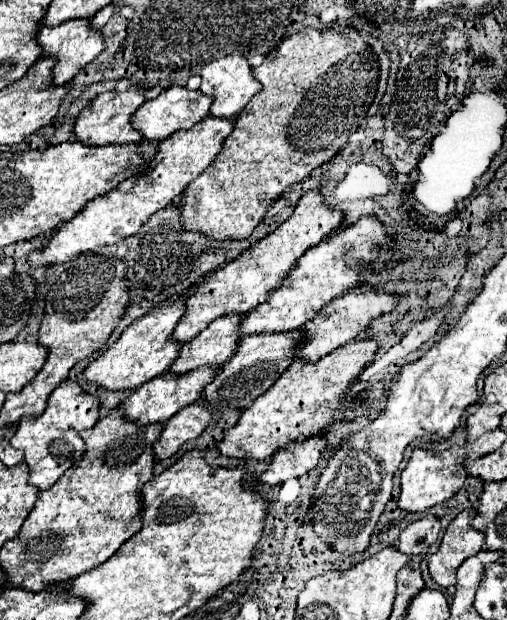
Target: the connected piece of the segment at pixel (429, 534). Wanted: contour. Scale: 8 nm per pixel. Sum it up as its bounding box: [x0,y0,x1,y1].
[398,514,440,556]

